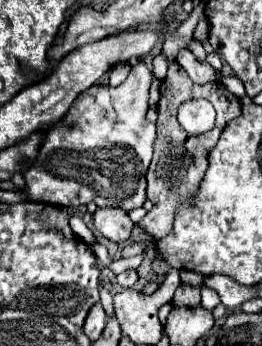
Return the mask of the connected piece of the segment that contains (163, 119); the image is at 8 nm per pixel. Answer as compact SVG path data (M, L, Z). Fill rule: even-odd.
M174 61L168 67L168 73L160 85L162 99L158 103L158 121L156 121L156 141L154 141L154 157L148 167L146 179L148 179L148 199L154 203L152 211L146 213L142 221L138 221L138 227L146 231L148 241L146 243L134 243L127 245L122 251L122 257L128 258L139 255L148 247L160 241L162 237L172 233L174 227L174 215L184 201L196 195L200 189L200 183L204 179L204 173L208 169L208 153L210 149L218 143L220 133L224 131L226 123L232 121L234 117L240 115L240 99L234 97L222 83L206 83L206 85L196 85L190 81L188 73ZM206 97L212 101L216 109L216 125L214 129L202 133L202 135L186 135L186 131L178 125L178 107L184 101Z

